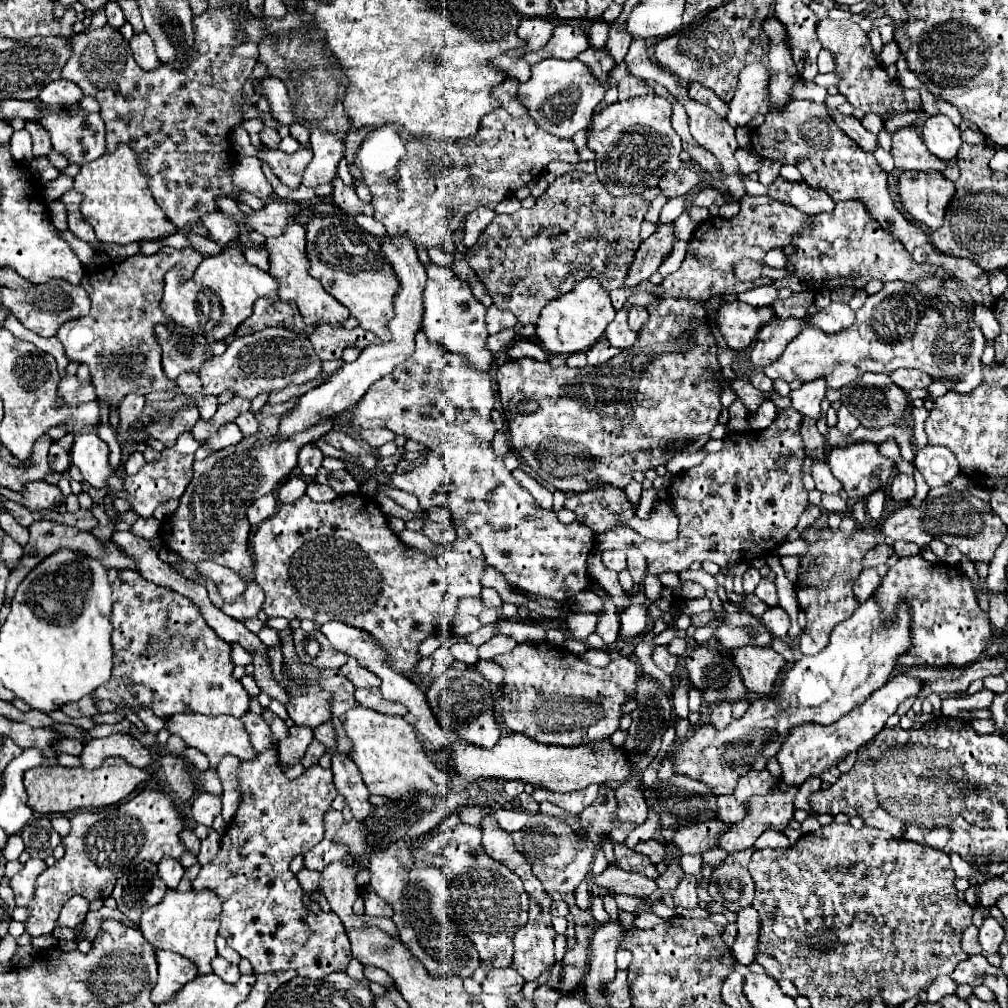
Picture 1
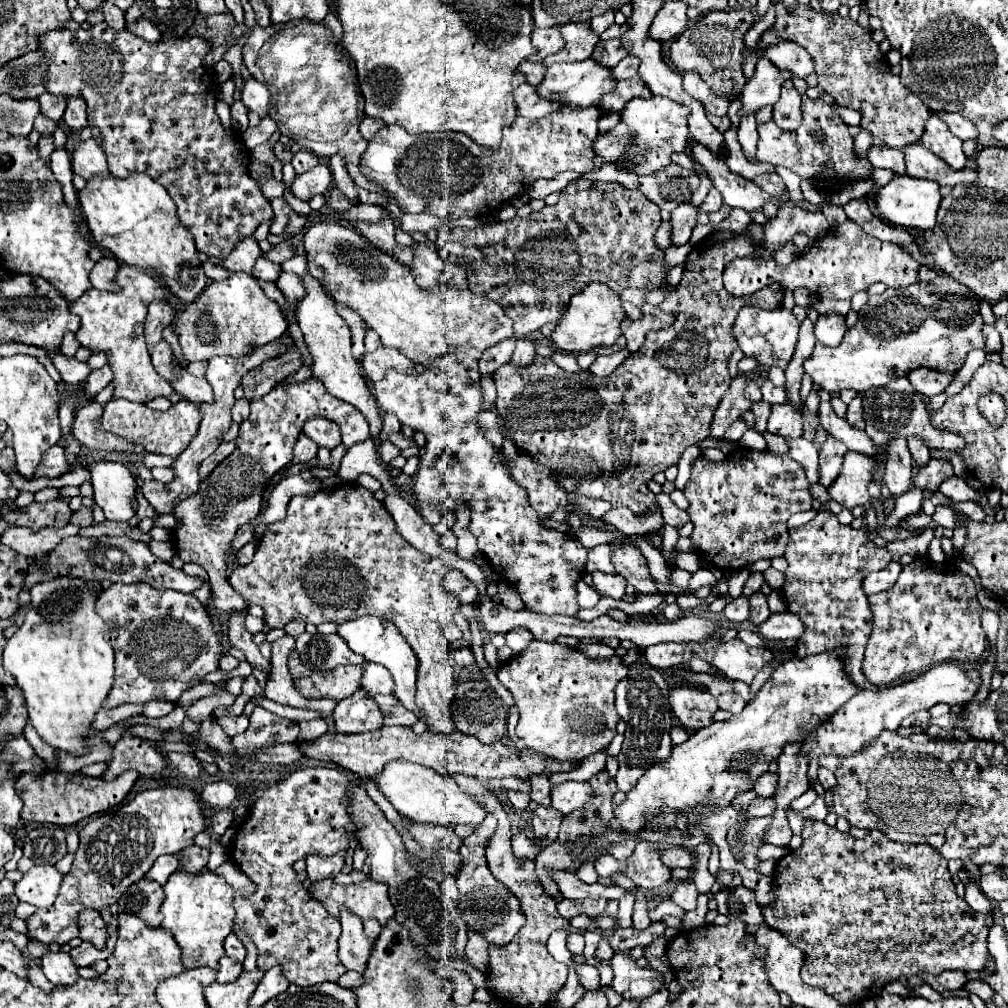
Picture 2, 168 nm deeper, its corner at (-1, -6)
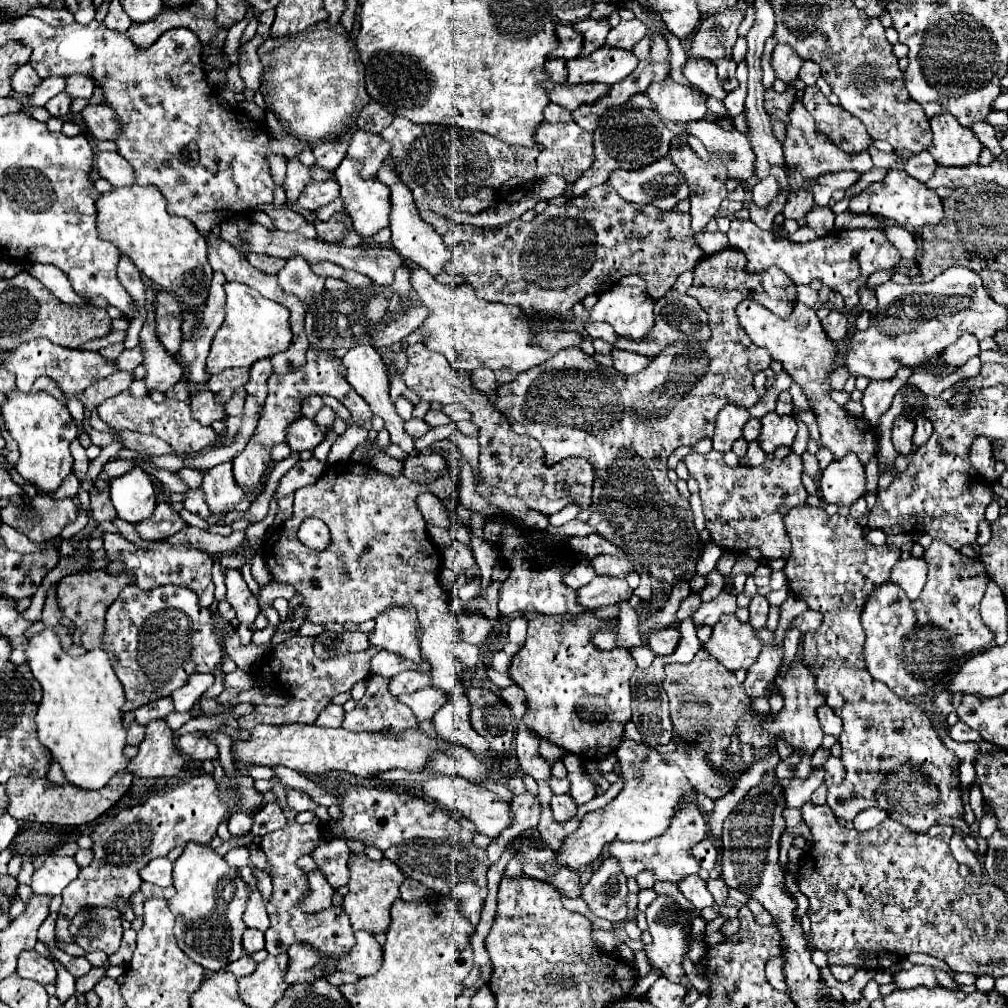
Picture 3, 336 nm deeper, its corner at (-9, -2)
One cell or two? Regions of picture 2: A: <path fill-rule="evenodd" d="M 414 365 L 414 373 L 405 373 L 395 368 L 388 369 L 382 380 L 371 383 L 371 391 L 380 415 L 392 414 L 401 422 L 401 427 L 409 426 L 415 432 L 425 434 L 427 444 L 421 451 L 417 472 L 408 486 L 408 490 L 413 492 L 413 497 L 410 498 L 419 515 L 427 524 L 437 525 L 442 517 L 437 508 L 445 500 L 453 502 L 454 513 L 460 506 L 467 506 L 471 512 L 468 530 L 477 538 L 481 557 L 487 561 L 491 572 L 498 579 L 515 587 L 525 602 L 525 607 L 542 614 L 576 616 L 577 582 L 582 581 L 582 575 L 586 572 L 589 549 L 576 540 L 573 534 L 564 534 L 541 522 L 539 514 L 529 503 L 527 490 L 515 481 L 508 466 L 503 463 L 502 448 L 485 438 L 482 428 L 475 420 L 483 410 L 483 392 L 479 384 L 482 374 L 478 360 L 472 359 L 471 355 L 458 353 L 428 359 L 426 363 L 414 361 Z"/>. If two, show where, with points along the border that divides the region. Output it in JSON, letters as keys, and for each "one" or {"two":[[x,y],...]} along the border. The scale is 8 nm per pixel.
{"A":"one"}

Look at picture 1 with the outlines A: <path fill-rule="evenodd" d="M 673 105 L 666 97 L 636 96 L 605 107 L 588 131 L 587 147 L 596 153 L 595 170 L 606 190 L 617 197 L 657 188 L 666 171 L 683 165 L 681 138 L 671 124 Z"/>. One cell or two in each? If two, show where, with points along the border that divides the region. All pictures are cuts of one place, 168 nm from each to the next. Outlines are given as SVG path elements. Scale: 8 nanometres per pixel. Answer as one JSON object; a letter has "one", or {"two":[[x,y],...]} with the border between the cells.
{"A":"one"}

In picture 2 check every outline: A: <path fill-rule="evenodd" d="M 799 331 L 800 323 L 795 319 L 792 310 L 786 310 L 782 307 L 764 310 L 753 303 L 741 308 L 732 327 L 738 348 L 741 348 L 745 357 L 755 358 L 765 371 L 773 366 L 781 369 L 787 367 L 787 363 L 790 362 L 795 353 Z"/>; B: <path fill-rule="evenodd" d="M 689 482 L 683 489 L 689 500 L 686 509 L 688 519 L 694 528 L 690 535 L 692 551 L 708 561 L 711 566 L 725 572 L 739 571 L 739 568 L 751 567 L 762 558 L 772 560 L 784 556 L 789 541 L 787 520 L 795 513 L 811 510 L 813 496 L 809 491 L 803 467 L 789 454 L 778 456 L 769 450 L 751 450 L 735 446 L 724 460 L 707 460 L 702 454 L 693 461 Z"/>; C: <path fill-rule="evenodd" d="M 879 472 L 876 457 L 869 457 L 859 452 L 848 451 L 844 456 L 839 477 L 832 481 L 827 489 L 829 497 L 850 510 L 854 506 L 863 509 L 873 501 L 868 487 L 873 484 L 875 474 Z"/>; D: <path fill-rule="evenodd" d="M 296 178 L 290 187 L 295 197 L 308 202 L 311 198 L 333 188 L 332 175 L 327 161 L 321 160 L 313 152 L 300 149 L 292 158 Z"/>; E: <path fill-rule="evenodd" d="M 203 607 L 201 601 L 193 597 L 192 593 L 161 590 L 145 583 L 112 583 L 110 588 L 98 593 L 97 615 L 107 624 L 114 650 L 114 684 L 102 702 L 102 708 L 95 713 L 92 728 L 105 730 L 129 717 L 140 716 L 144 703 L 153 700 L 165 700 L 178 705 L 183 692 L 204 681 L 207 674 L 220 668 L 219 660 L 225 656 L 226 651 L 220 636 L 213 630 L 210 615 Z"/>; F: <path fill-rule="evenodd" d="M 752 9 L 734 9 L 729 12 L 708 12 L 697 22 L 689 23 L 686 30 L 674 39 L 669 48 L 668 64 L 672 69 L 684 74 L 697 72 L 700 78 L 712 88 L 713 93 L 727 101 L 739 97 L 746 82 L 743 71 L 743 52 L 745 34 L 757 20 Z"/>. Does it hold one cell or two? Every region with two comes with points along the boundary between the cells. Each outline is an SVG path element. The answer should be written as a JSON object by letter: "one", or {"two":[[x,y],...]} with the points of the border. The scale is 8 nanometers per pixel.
{"A":"one","B":"one","C":"one","D":{"two":[[321,160],[309,170],[296,176]]},"E":{"two":[[142,705],[122,703],[110,708],[102,707]]},"F":"one"}

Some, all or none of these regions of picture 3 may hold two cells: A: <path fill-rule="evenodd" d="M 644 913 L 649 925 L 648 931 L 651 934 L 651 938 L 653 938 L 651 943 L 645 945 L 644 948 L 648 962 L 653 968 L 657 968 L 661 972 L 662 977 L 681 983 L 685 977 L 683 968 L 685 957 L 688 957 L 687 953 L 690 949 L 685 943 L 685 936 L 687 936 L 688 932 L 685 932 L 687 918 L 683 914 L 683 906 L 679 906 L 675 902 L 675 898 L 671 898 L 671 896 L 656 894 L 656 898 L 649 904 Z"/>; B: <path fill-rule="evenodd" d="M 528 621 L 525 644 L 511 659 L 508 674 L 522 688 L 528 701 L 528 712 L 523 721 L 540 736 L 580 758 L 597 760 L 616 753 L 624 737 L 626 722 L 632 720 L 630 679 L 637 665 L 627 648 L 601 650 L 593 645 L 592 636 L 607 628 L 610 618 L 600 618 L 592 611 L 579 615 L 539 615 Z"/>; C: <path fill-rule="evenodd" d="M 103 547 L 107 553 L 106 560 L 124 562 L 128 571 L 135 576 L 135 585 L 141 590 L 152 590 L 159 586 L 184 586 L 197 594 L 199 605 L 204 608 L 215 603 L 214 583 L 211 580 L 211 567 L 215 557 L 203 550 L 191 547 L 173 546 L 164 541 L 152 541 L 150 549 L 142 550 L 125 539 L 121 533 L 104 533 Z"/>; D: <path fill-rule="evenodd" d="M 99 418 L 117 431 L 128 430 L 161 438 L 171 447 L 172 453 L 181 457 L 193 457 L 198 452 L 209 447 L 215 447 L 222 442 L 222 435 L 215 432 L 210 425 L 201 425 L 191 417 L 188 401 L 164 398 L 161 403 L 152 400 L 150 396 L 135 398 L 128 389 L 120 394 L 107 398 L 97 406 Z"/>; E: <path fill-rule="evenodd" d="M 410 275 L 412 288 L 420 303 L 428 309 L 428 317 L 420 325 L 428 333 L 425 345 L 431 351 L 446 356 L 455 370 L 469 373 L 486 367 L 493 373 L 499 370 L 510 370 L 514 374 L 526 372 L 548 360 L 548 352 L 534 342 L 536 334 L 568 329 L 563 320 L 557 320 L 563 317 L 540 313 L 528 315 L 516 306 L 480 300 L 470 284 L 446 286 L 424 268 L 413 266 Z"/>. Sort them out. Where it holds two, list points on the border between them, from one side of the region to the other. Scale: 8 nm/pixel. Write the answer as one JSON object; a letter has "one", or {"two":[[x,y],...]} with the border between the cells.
{"A":"one","B":"one","C":"one","D":"one","E":"one"}

